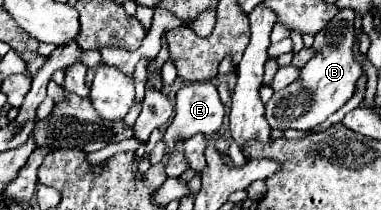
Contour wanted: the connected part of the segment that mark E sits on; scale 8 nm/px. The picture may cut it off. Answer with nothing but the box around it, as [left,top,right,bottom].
[163,83,225,153]

